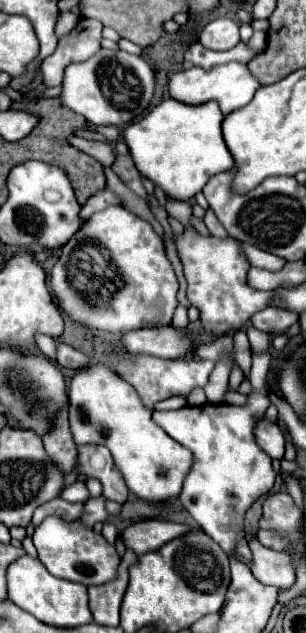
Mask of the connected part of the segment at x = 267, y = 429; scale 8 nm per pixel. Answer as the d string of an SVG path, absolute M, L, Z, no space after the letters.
M261 419L261 423L257 425L259 429L255 431L255 437L259 441L259 445L263 449L267 449L267 453L273 457L273 459L283 459L283 453L285 453L285 439L283 439L283 433L281 429L265 419Z

